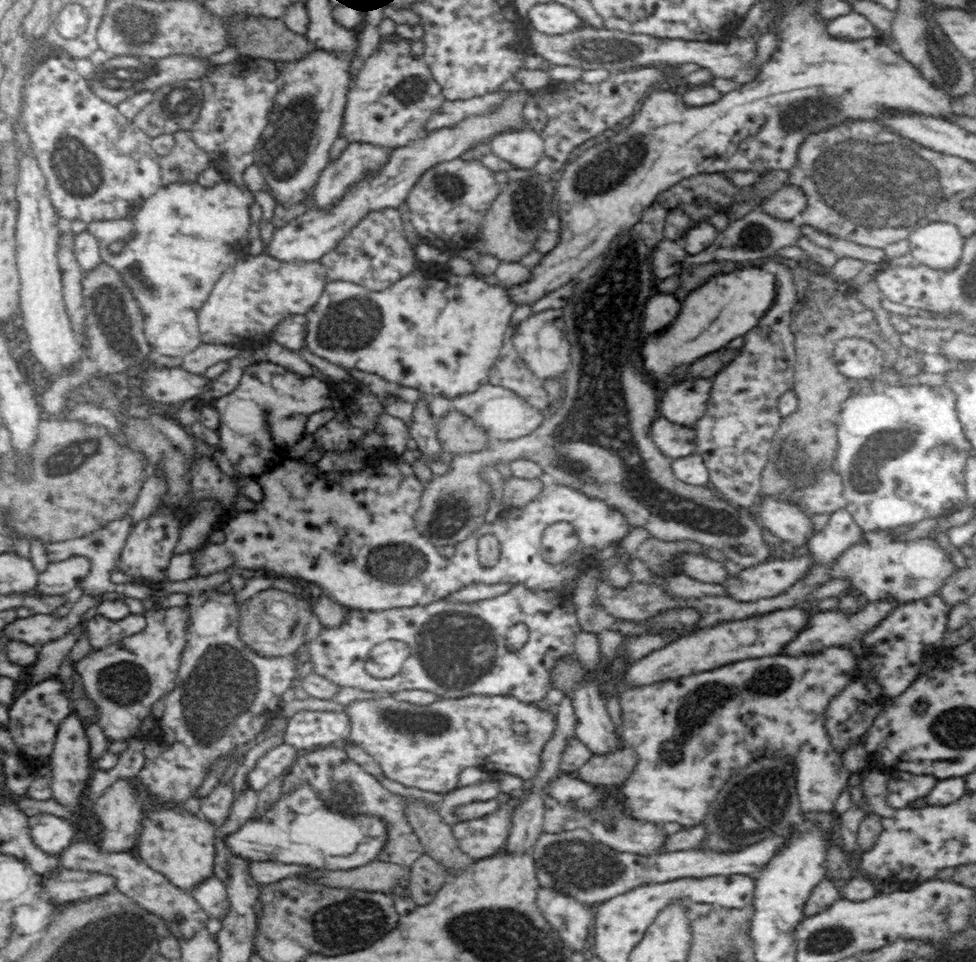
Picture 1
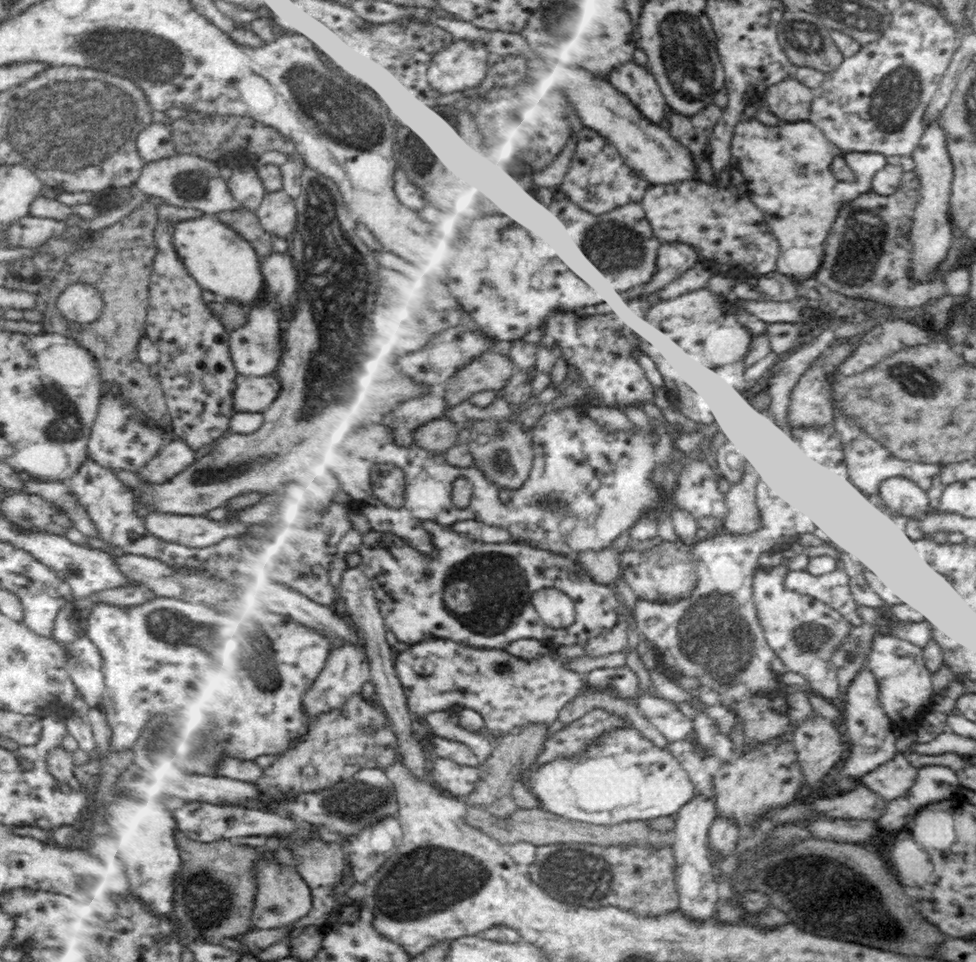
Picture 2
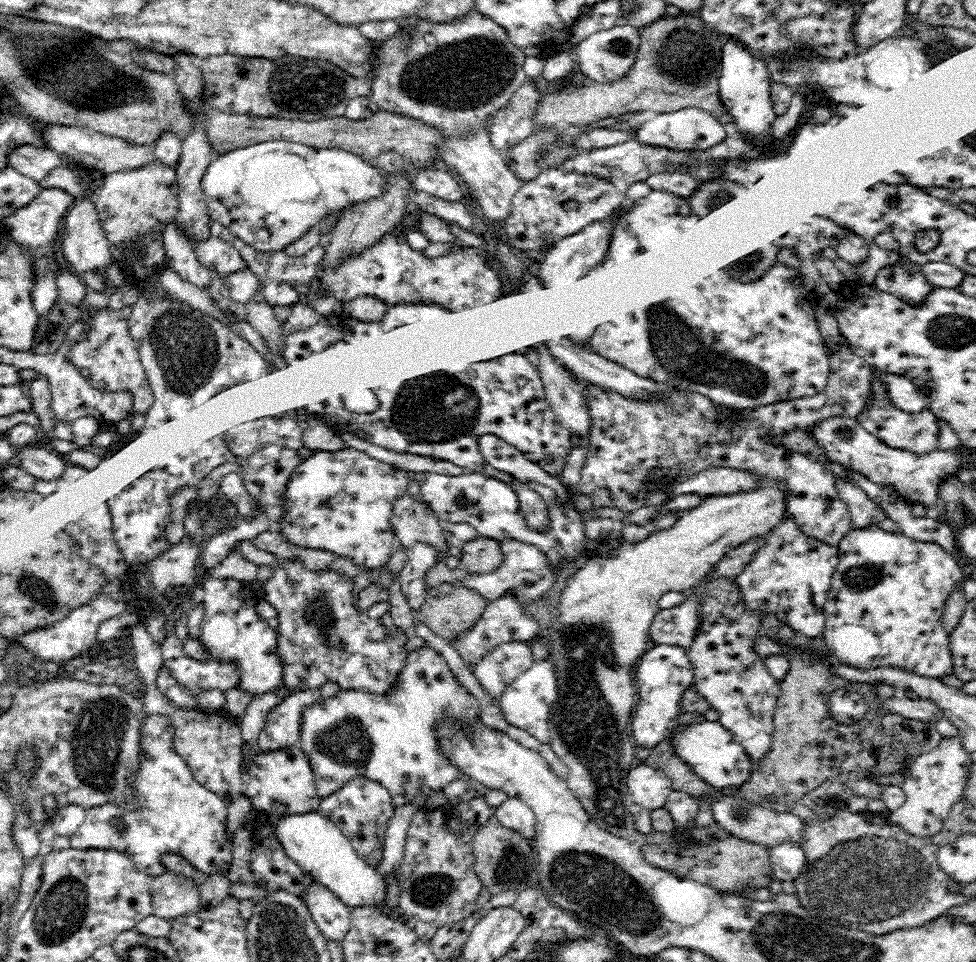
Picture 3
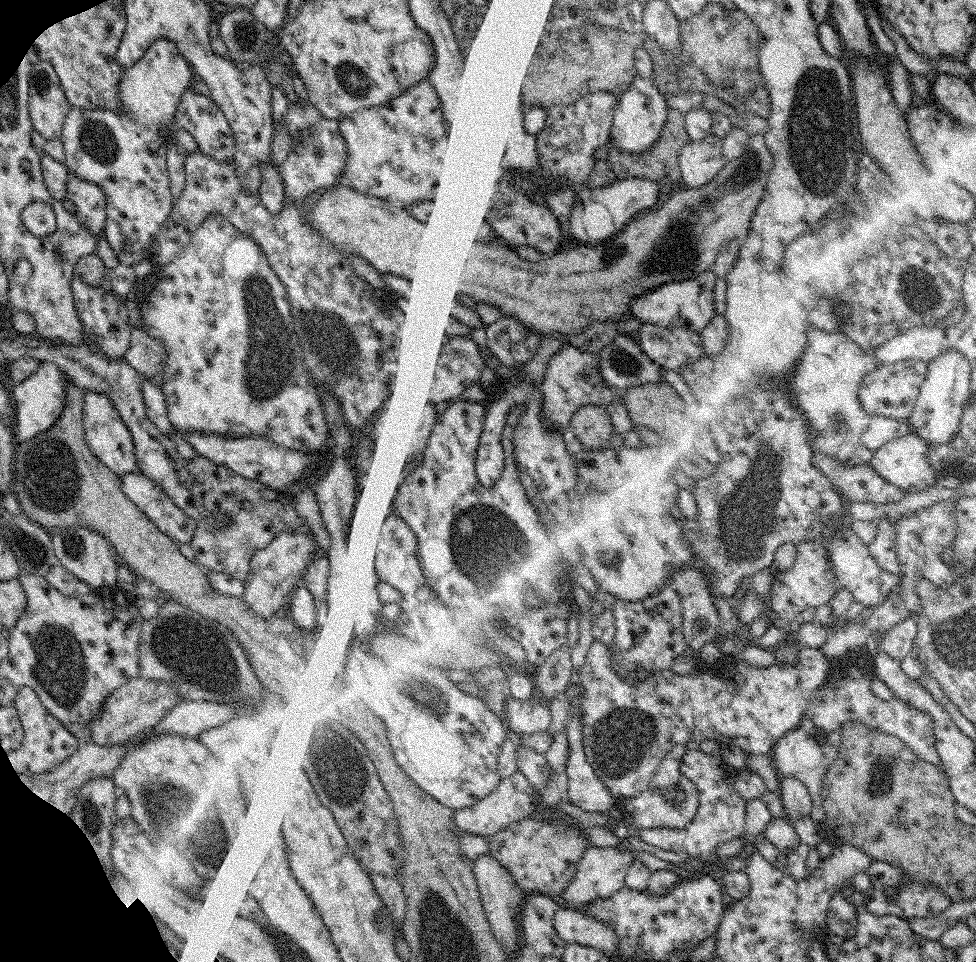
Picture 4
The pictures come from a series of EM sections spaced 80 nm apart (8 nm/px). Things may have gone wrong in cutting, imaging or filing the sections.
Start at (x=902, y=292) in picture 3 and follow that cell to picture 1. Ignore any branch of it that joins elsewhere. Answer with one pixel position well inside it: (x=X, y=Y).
(x=901, y=789)

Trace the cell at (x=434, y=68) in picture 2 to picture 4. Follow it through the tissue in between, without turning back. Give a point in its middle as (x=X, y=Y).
(x=941, y=200)

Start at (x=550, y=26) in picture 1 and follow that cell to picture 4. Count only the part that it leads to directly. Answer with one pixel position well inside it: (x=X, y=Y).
(x=957, y=97)

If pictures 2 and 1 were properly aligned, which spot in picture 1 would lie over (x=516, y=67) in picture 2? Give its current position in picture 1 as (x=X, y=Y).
(x=457, y=133)

